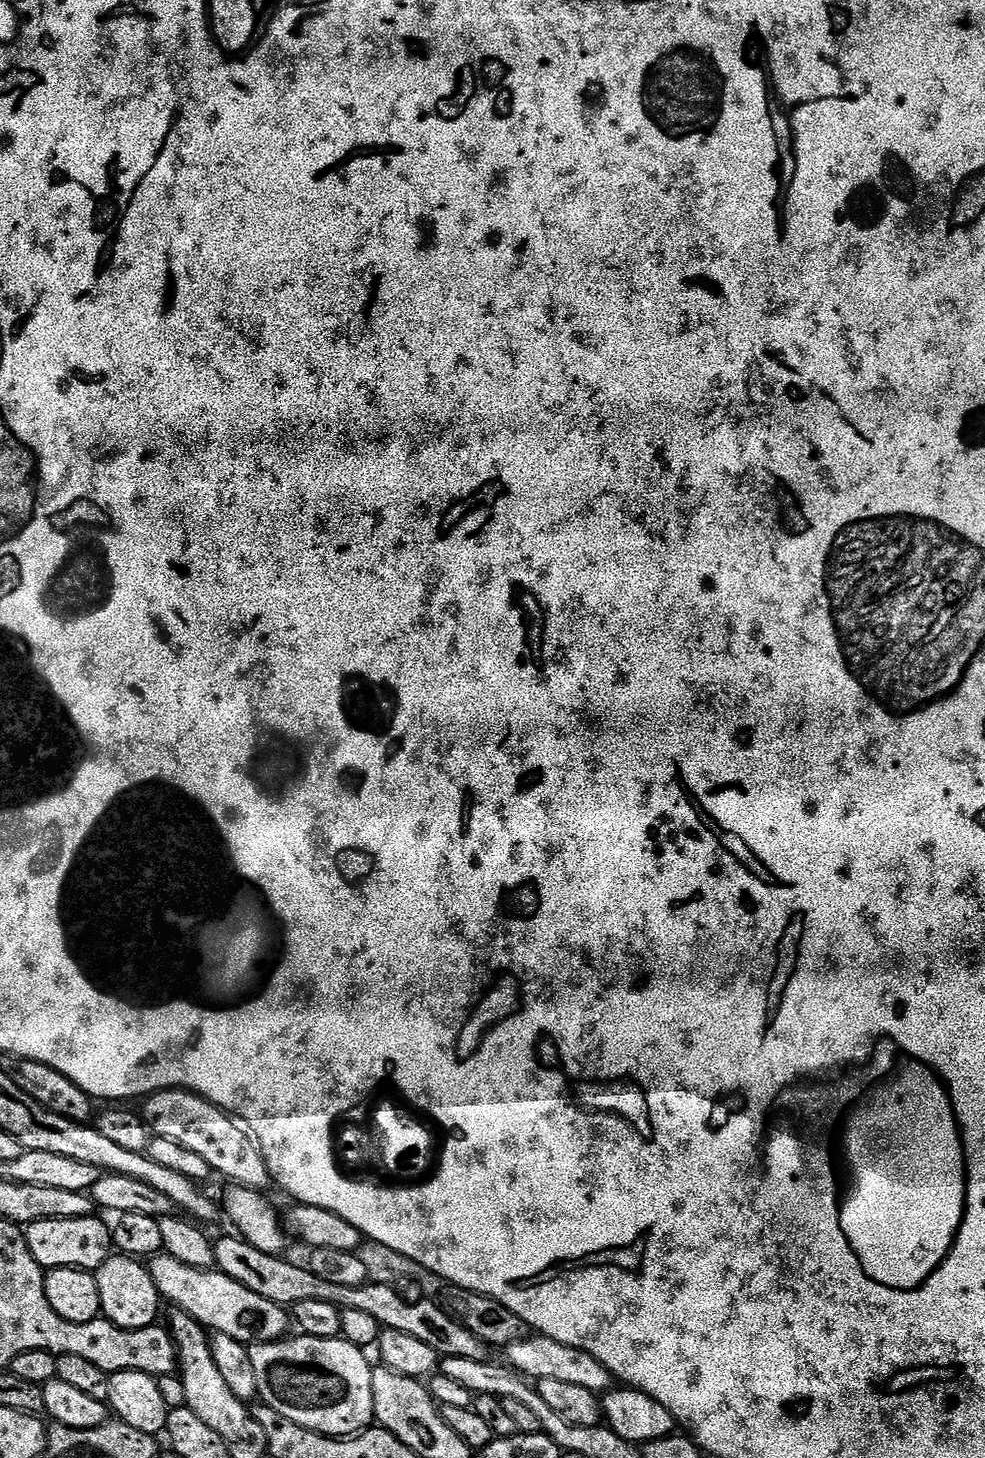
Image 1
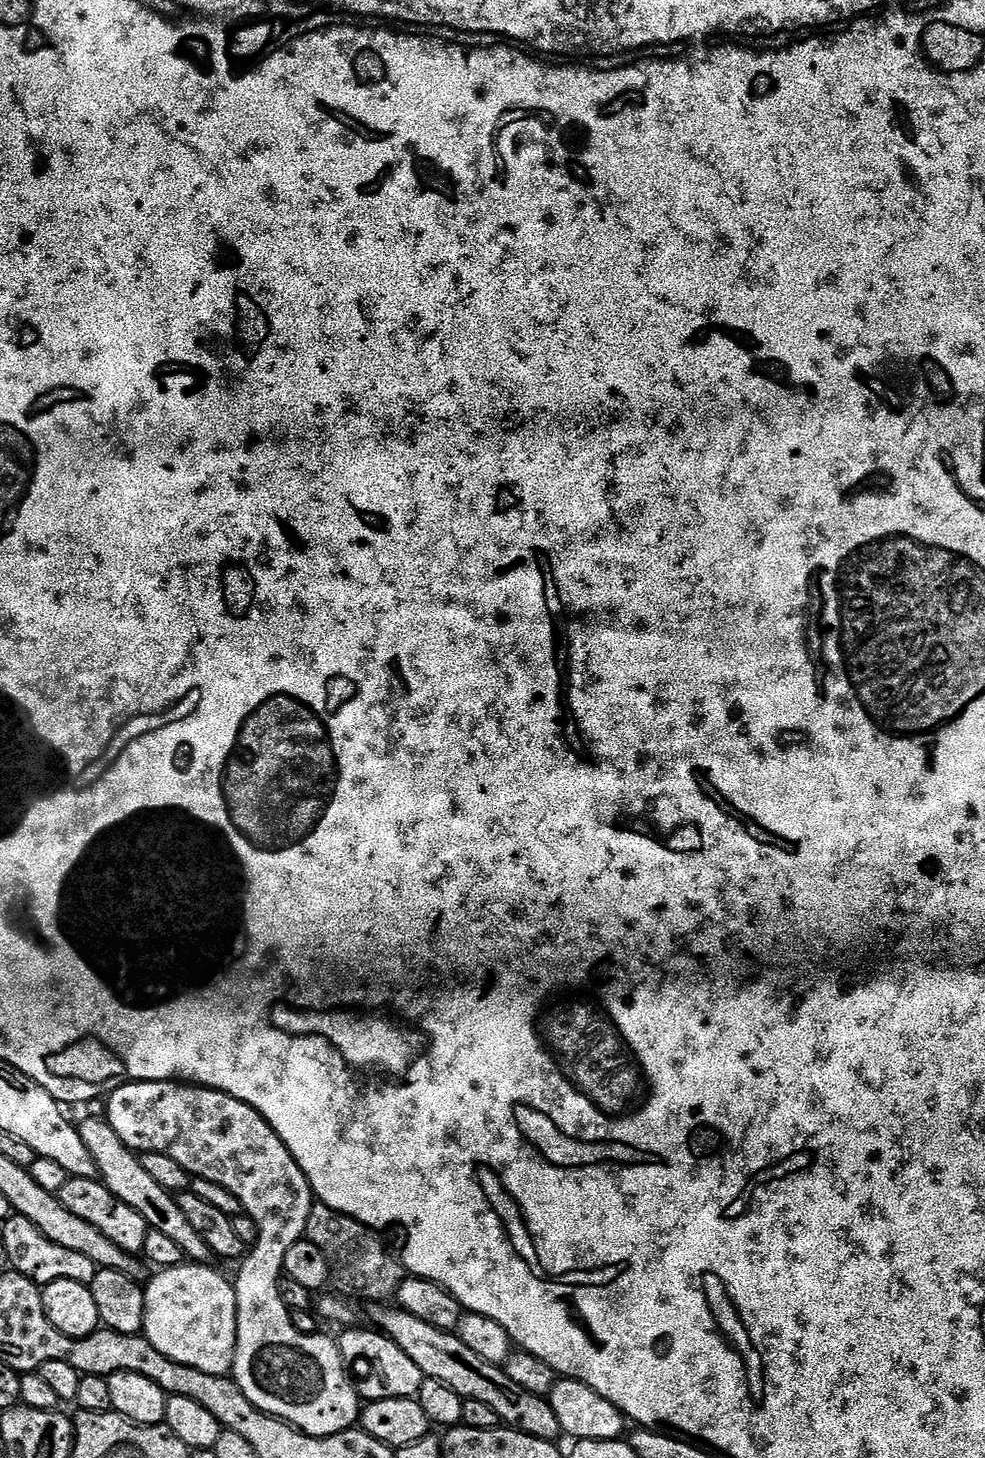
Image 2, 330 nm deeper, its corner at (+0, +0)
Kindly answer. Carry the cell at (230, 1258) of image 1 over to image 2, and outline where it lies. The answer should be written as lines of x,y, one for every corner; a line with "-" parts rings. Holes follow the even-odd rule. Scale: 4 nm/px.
103,1115
88,1116
84,1121
79,1121
78,1127
82,1142
86,1142
86,1150
90,1150
90,1158
94,1158
96,1163
100,1183
105,1184
115,1196
122,1198
122,1202
126,1202
126,1206
134,1206
134,1210
138,1210
138,1214
142,1214
142,1218
146,1218
149,1229
167,1234
184,1251
184,1255
189,1261
207,1261
210,1253
206,1242
202,1242
201,1236
198,1235
198,1230
194,1230
194,1226
190,1226
190,1218
186,1218
186,1214
182,1214
182,1206
178,1206
175,1195
162,1190
162,1186
158,1186
158,1182
154,1182
154,1177
142,1167
140,1156
133,1152
131,1148
126,1147
118,1138
118,1134
114,1134
114,1130
108,1125
107,1119

